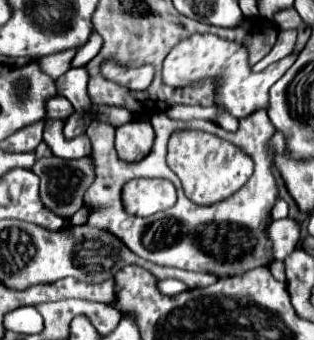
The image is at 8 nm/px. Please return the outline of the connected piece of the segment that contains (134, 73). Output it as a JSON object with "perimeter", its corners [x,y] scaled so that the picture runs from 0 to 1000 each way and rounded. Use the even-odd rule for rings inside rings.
{"perimeter":[[[338,176],[325,182],[325,224],[420,265],[465,265],[490,229],[490,194],[465,188],[439,200],[395,200],[363,176]]]}

